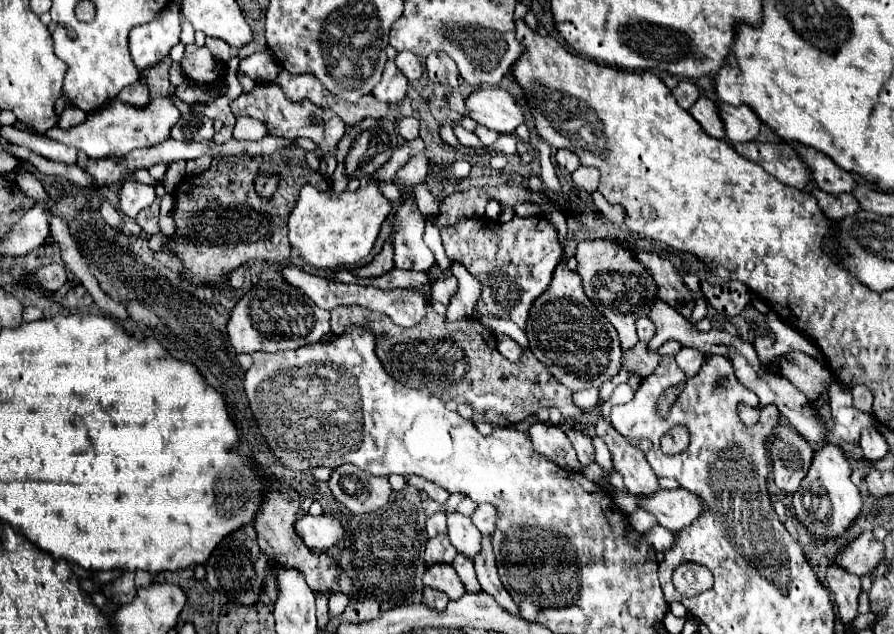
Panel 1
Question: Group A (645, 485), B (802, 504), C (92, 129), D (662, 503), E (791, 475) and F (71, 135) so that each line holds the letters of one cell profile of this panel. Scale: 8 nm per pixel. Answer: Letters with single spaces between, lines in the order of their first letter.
A
B
C F
D
E

